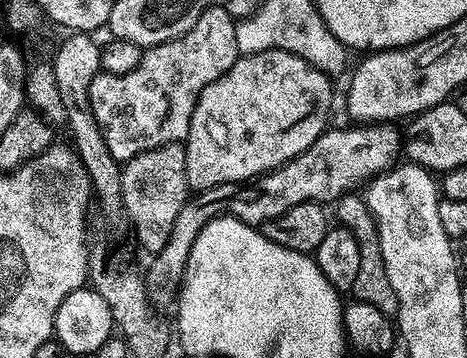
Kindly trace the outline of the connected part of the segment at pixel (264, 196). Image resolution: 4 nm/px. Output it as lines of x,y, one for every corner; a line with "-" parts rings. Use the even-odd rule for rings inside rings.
351,124
348,130
328,128
321,136
317,136
317,140
313,140
309,148
305,148
305,152
298,154
293,161
270,170
268,174
260,174
250,182
230,182
200,190
188,197
181,212
177,212
163,246
150,255
147,275
142,275
147,301
156,311
176,305
193,240
197,240
201,228
205,228
205,224
213,219
236,218
247,226
259,228
263,223
281,216
281,212
289,212
289,208
302,202
334,203
344,194
358,191
359,185
362,187
378,174
390,170
401,158
401,134
394,128
391,124

